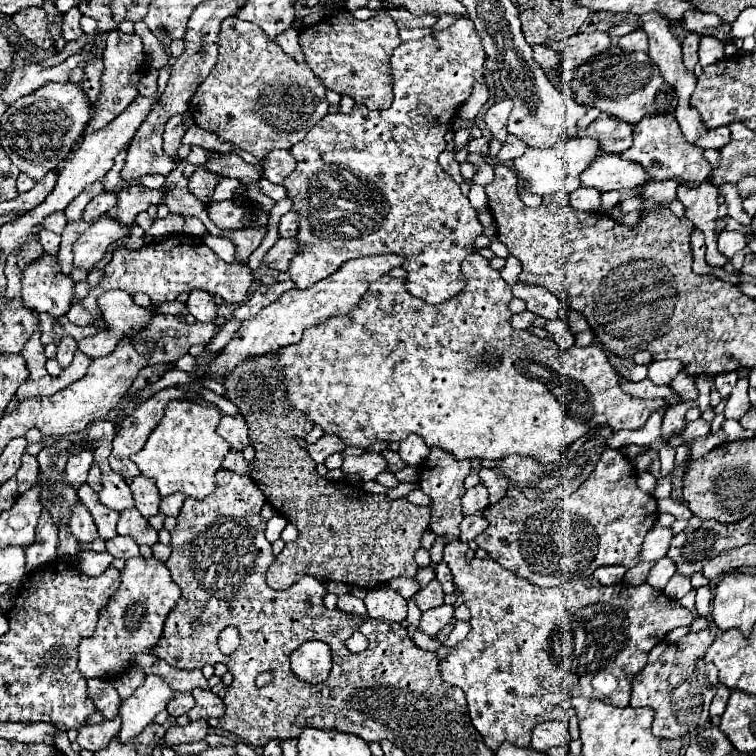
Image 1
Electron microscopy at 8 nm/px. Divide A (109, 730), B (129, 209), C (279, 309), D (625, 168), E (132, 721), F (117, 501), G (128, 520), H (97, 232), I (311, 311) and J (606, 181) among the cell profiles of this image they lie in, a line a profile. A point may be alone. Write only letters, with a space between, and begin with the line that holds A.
A
B
C I
D J
E
F
G
H

